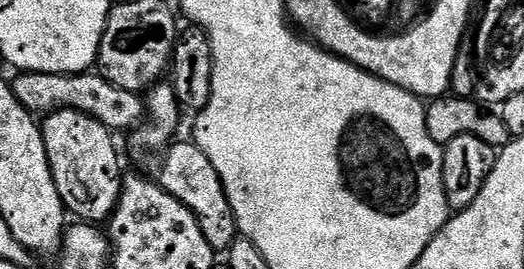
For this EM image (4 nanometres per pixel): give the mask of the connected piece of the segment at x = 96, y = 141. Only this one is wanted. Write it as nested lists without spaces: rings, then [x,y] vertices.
[[[75,109],[56,111],[44,116],[41,121],[45,151],[49,167],[53,171],[53,183],[57,183],[57,195],[61,195],[63,205],[72,218],[83,223],[107,223],[115,215],[115,208],[123,190],[125,170],[119,162],[119,149],[115,146],[113,133],[88,114]]]

